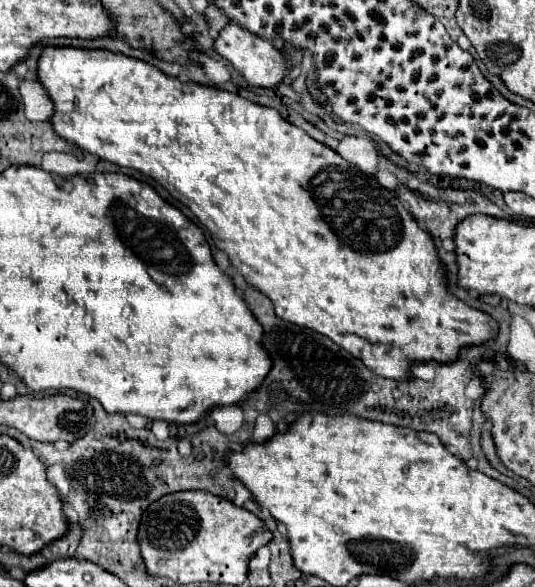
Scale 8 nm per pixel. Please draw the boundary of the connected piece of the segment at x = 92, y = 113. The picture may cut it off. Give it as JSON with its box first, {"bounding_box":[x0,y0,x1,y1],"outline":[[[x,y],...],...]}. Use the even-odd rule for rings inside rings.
{"bounding_box":[38,46,498,380],"outline":[[[48,46],[42,52],[42,58],[38,62],[38,78],[42,86],[48,90],[50,98],[54,100],[56,112],[52,116],[52,126],[56,134],[60,134],[64,140],[76,142],[82,150],[96,154],[102,160],[114,162],[124,168],[138,170],[140,174],[156,180],[160,186],[164,186],[172,198],[182,202],[192,210],[192,214],[200,220],[204,228],[208,228],[214,244],[228,254],[230,262],[242,270],[244,278],[256,286],[260,292],[264,292],[276,308],[276,316],[280,316],[286,322],[292,322],[302,328],[312,328],[314,332],[320,332],[328,336],[332,342],[336,342],[340,348],[350,352],[352,356],[360,358],[372,372],[392,378],[392,380],[410,380],[412,378],[412,364],[414,362],[454,362],[460,356],[460,350],[464,346],[480,346],[488,340],[494,340],[498,336],[498,322],[484,314],[482,310],[476,310],[456,298],[448,290],[448,278],[442,270],[440,256],[436,252],[432,236],[418,224],[418,220],[408,212],[404,204],[400,204],[398,196],[390,190],[384,190],[374,176],[368,178],[368,174],[362,174],[362,170],[348,160],[344,160],[338,152],[332,148],[320,144],[318,140],[310,138],[304,130],[296,128],[294,124],[286,122],[274,108],[266,108],[260,104],[254,104],[238,94],[224,92],[220,88],[202,86],[196,82],[180,82],[178,78],[162,74],[156,66],[146,64],[136,58],[128,58],[124,54],[112,54],[108,50],[78,50],[78,48],[54,48]]]}

